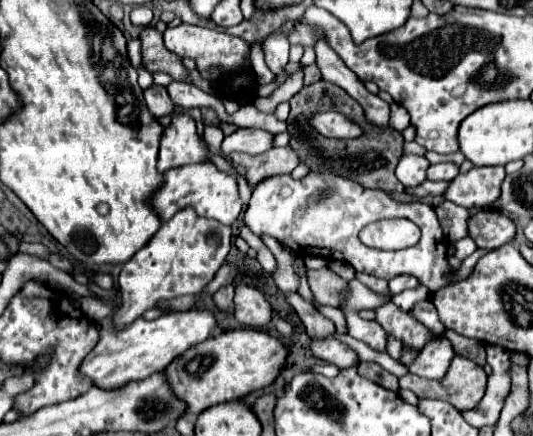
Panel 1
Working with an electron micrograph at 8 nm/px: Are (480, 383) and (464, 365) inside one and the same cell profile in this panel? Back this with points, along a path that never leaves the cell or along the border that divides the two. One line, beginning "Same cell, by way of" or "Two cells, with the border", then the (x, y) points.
Same cell, by way of (468, 379)

